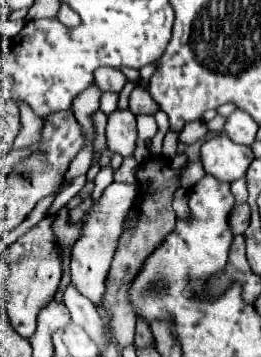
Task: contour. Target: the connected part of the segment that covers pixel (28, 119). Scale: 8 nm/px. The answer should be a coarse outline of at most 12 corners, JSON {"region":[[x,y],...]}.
{"region":[[23,102],[23,132],[17,142],[35,146],[41,140],[43,120]]}

